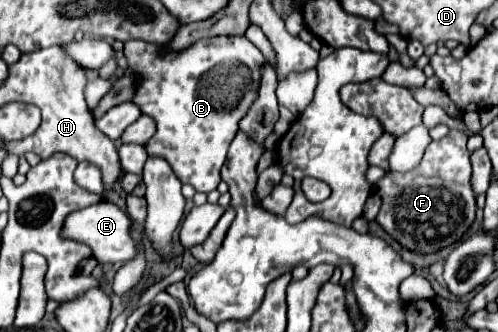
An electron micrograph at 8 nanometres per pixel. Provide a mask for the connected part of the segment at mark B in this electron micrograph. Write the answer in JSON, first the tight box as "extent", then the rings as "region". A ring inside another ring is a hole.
{"extent":[124,35,264,193],"region":[[[244,35],[200,39],[182,51],[166,51],[166,49],[160,49],[158,45],[152,45],[140,39],[130,39],[124,43],[124,55],[128,59],[130,71],[136,77],[136,85],[134,85],[136,91],[130,101],[138,105],[138,109],[144,115],[152,117],[156,123],[156,133],[144,145],[148,155],[166,159],[174,175],[182,183],[190,183],[196,191],[210,193],[220,183],[220,167],[224,165],[228,143],[232,135],[236,135],[238,123],[244,117],[244,111],[248,111],[252,99],[256,99],[264,55]],[[212,69],[216,69],[216,77],[210,77],[210,87],[208,87],[204,83]]]}

